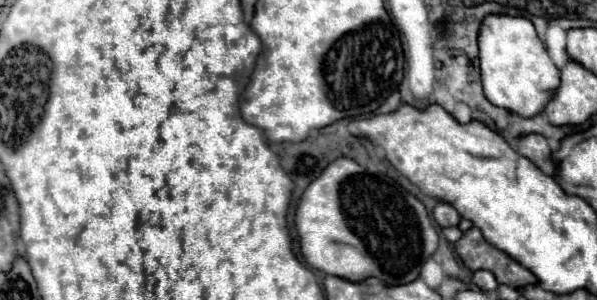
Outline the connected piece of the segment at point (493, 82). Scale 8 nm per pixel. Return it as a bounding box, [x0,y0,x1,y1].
[479,16,559,118]

